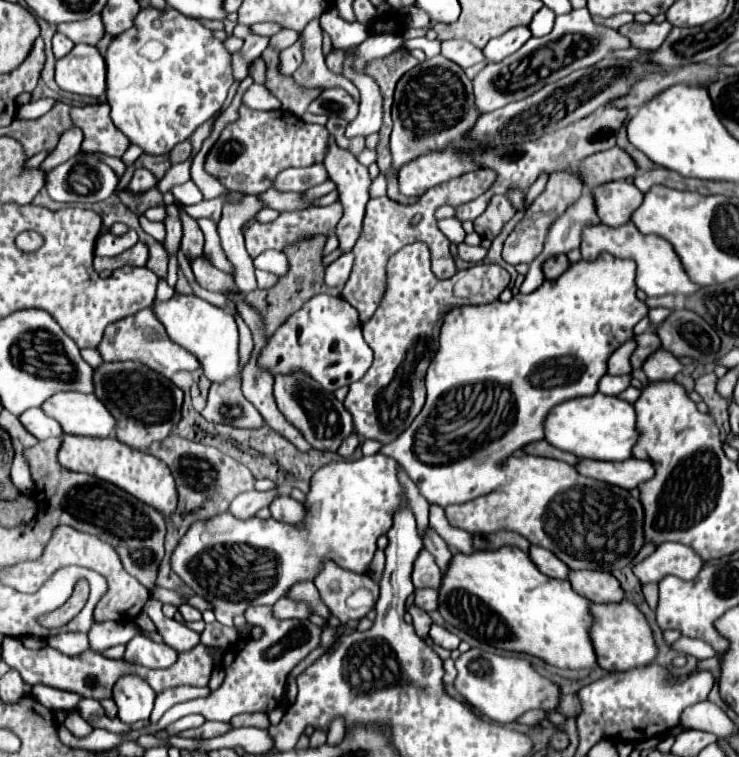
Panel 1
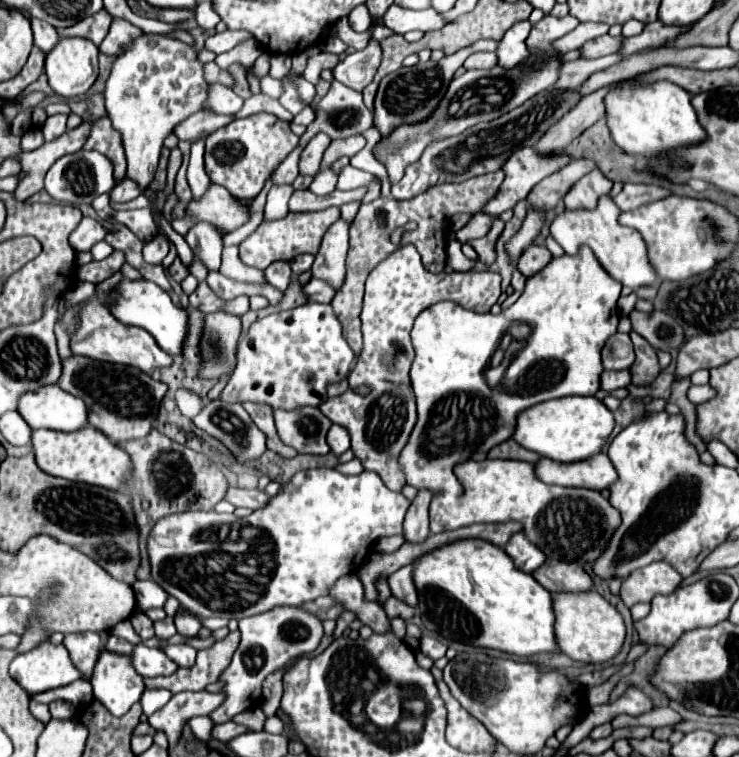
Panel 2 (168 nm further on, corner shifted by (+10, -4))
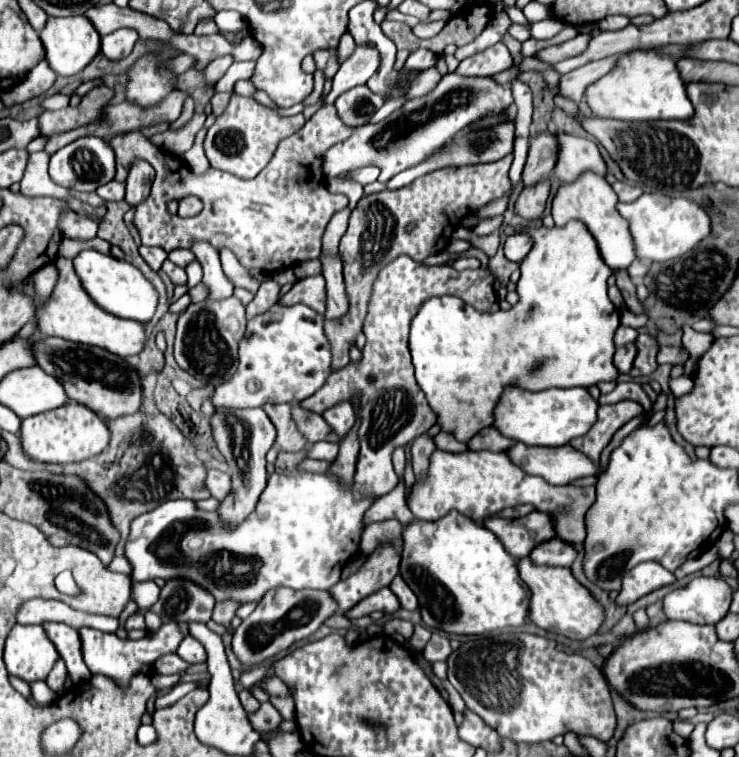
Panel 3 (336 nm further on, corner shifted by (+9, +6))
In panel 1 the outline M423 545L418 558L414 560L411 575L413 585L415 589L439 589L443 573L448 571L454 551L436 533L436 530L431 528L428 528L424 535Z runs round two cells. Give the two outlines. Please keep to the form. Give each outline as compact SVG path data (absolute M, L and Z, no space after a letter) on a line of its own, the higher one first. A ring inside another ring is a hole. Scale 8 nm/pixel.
M428 528L424 535L423 545L423 549L427 549L432 553L432 556L434 556L434 560L436 560L441 573L446 573L448 567L450 567L454 551L452 551L449 545L444 542L444 539L436 533L436 530L432 530L431 528Z
M421 549L418 558L414 560L411 577L415 589L440 588L443 574L434 556L427 549Z

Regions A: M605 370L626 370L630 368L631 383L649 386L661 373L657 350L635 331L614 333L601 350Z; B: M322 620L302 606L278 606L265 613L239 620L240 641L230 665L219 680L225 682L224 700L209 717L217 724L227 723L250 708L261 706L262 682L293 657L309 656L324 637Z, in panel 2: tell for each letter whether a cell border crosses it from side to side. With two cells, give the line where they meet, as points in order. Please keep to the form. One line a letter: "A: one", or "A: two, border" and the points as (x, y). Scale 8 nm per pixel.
A: two, border (629, 333), (634, 352), (634, 359), (630, 367)
B: one

